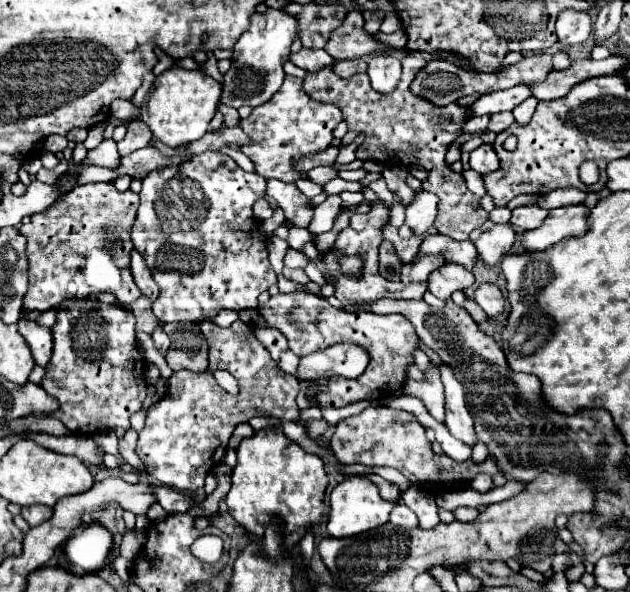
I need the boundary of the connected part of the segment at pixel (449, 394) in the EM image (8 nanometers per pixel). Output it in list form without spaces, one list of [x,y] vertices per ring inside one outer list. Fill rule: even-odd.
[[[442,364],[442,382],[446,388],[446,428],[454,438],[474,448],[478,442],[478,436],[474,432],[472,416],[466,408],[464,388],[456,380],[456,376],[450,372],[450,368],[444,364]]]

